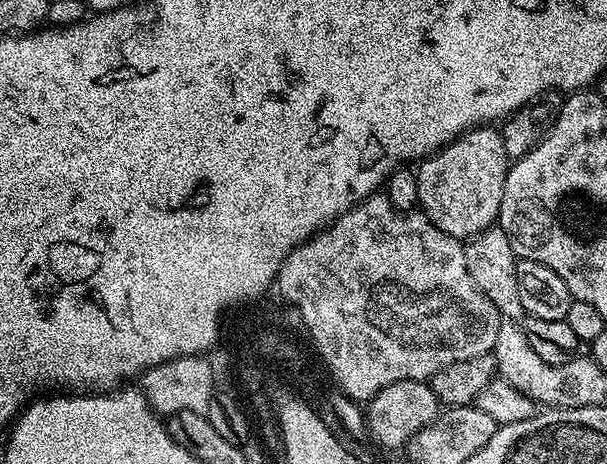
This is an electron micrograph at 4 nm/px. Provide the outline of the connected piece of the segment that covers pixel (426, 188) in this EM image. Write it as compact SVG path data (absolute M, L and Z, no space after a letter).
M495 127L469 129L439 152L418 162L415 175L418 208L450 237L476 237L499 220L508 168L509 158L502 132Z

